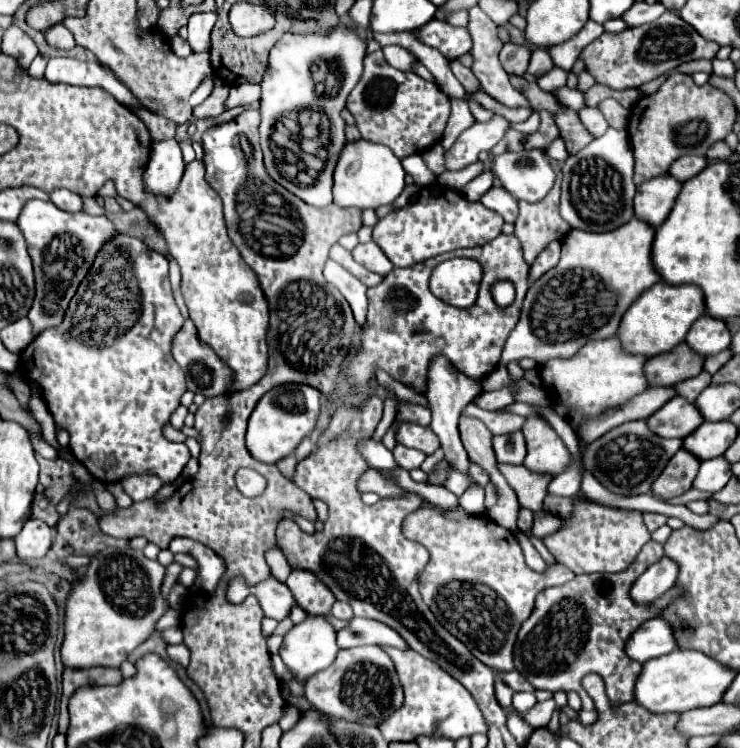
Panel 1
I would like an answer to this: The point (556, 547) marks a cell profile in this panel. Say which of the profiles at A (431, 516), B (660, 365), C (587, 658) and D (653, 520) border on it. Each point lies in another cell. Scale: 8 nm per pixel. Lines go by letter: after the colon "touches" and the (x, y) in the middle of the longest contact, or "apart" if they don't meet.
A: touches (567, 567)
B: apart
C: touches (620, 570)
D: touches (645, 524)

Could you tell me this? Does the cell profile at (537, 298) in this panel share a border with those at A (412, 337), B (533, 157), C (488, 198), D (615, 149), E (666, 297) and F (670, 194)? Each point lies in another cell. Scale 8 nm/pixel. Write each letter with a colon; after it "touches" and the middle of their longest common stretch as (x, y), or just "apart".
A: touches (515, 325)
B: apart
C: apart
D: touches (602, 230)
E: touches (633, 302)
F: touches (645, 221)

